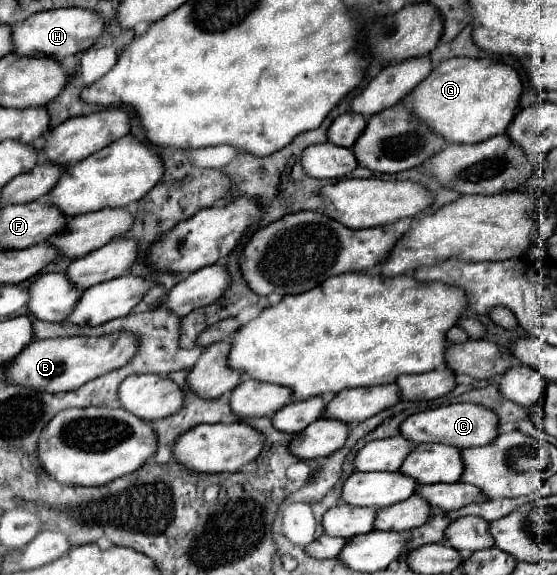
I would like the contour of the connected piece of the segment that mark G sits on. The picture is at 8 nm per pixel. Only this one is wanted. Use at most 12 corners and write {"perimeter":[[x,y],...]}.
{"perimeter":[[446,59],[402,101],[448,143],[506,133],[518,73]]}

